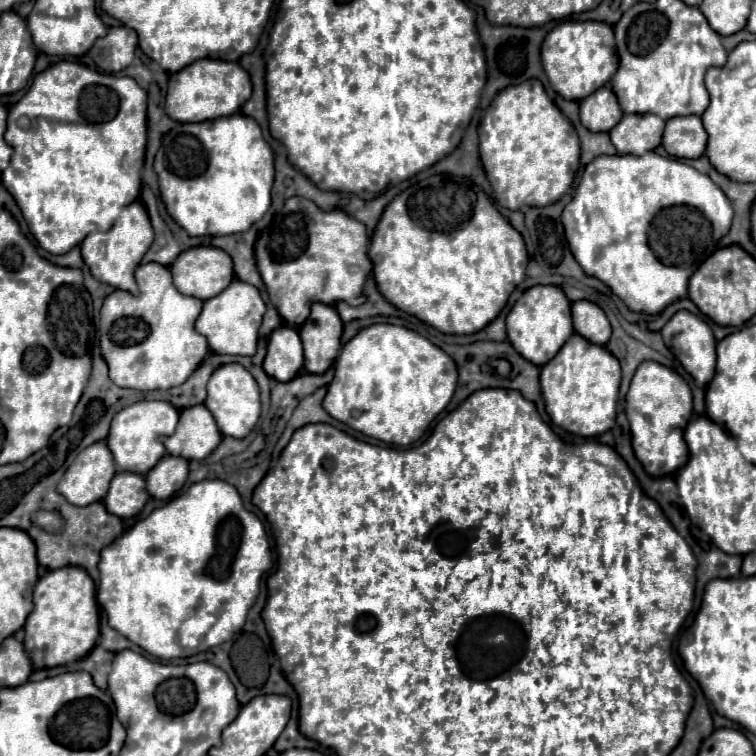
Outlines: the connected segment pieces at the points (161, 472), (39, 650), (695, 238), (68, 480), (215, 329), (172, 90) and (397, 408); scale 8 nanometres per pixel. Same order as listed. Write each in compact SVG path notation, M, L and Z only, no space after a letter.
M164 455L160 463L156 463L156 467L146 475L148 493L156 499L170 499L176 491L182 489L186 477L188 461L174 455Z
M82 567L48 571L34 587L34 609L24 625L24 649L38 669L74 663L90 653L100 635L96 589Z
M648 151L642 157L596 157L586 165L572 201L562 211L570 251L584 273L604 281L628 305L628 309L648 315L656 315L672 301L686 297L690 275L720 247L720 237L728 233L730 221L732 205L708 175L698 173L694 167L678 159L660 157L654 151Z
M96 441L80 451L66 469L62 481L58 483L58 493L62 493L72 505L90 505L94 501L102 501L114 473L116 467L112 451L108 451L104 441Z
M234 279L220 295L206 299L200 317L196 319L196 331L208 339L208 345L214 353L228 355L254 355L258 341L258 327L266 305L260 297L260 291L240 279Z
M198 59L178 73L170 75L166 93L166 113L180 123L200 123L208 119L218 119L234 115L250 99L252 83L246 69L234 61L220 59Z
M376 323L360 329L340 351L334 365L334 379L328 385L322 407L336 421L384 443L394 445L412 445L416 443L430 423L444 411L450 403L458 381L458 369L454 359L444 353L440 347L430 343L426 337L418 335L412 329L388 323Z

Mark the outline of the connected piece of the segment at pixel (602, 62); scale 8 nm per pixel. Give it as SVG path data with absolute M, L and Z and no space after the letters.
M564 21L556 25L542 43L542 67L558 95L582 101L596 89L604 87L616 73L618 55L612 27L602 21Z

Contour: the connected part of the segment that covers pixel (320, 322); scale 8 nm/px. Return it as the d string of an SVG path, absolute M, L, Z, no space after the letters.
M314 303L310 317L300 327L304 343L304 369L308 373L324 373L340 351L342 319L332 305Z

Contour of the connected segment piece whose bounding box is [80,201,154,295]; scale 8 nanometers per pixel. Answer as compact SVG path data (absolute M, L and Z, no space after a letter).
M134 201L128 207L124 207L124 211L120 213L120 217L116 219L116 223L110 231L90 233L82 241L82 245L80 245L82 247L82 259L86 261L86 265L90 267L92 275L98 281L112 285L114 289L124 289L124 291L130 291L136 295L138 287L136 287L134 271L140 265L148 247L152 245L152 239L154 239L154 231L152 231L146 207L140 201Z

